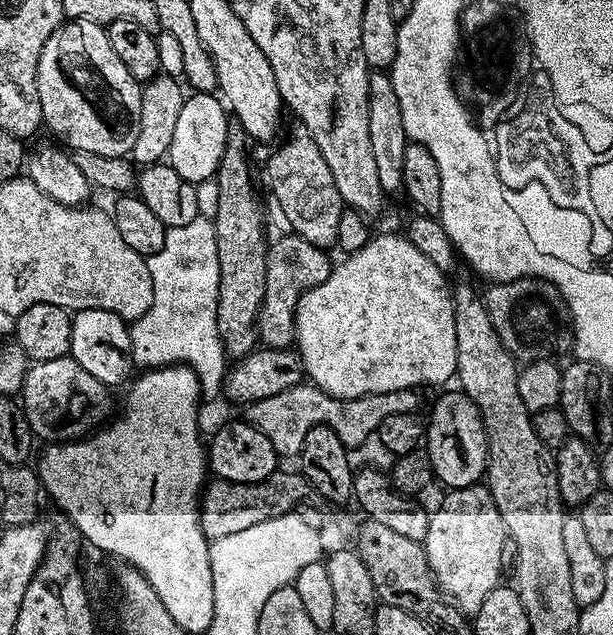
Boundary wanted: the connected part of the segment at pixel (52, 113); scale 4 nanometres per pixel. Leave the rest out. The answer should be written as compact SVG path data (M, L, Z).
M66 20L54 29L40 52L38 95L45 129L50 129L59 139L54 138L71 151L117 158L125 158L133 151L136 136L140 132L142 86L133 78L124 61L112 50L105 25Z

